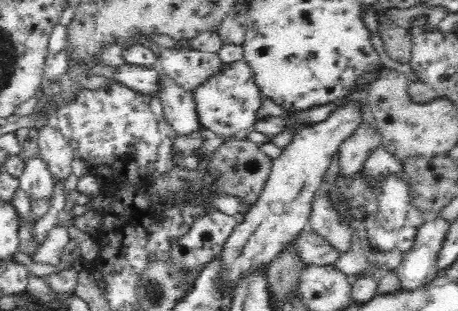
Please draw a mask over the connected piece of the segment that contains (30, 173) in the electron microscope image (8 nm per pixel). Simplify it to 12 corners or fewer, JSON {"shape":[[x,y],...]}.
{"shape":[[27,159],[20,188],[29,200],[51,200],[53,173]]}

